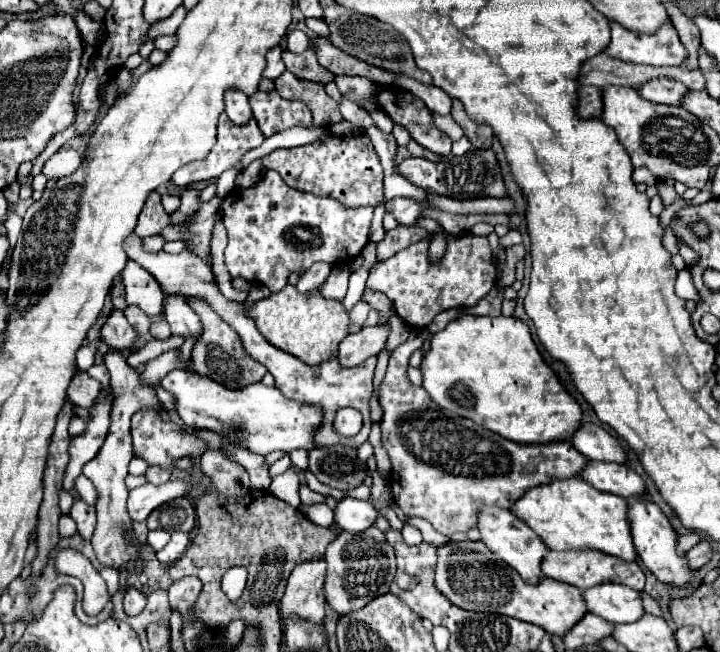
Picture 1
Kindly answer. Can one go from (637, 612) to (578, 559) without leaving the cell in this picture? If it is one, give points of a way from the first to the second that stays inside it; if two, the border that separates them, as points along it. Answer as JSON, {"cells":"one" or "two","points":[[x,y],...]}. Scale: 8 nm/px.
{"cells":"two","points":[[582,591],[588,590],[589,588],[592,588],[593,586],[602,583],[624,584],[626,587],[634,588],[635,590],[640,591]]}

